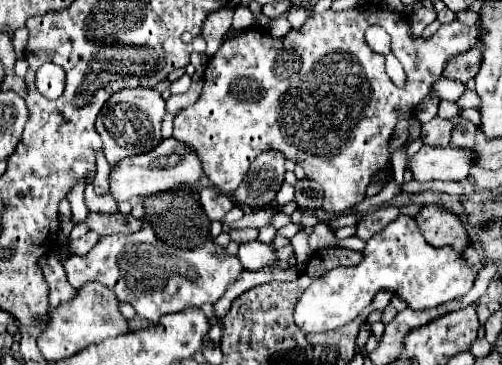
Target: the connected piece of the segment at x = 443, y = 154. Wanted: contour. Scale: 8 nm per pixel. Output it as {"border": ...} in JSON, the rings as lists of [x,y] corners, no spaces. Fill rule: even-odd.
{"border":[[[422,146],[408,160],[413,178],[419,182],[427,180],[463,180],[473,168],[473,152],[465,148],[433,148]]]}

